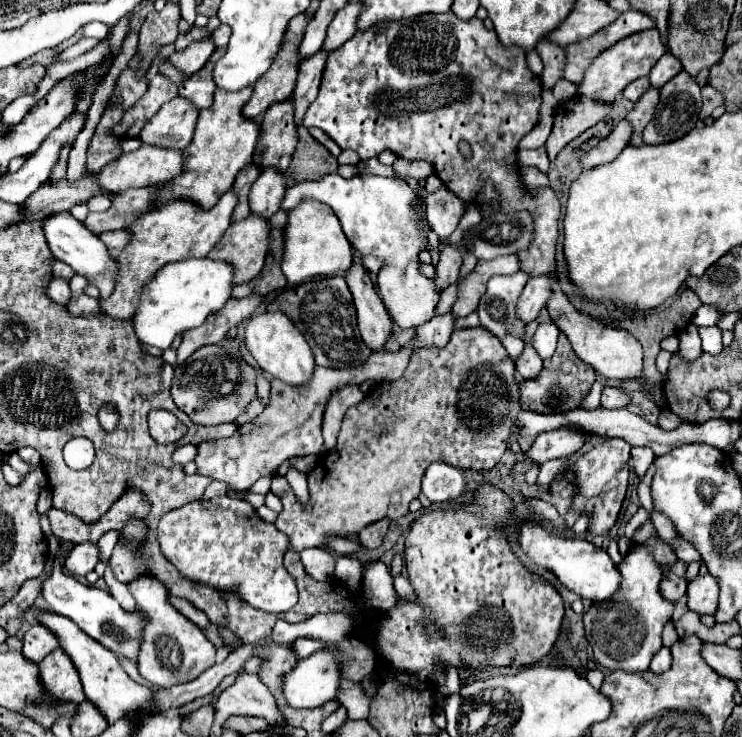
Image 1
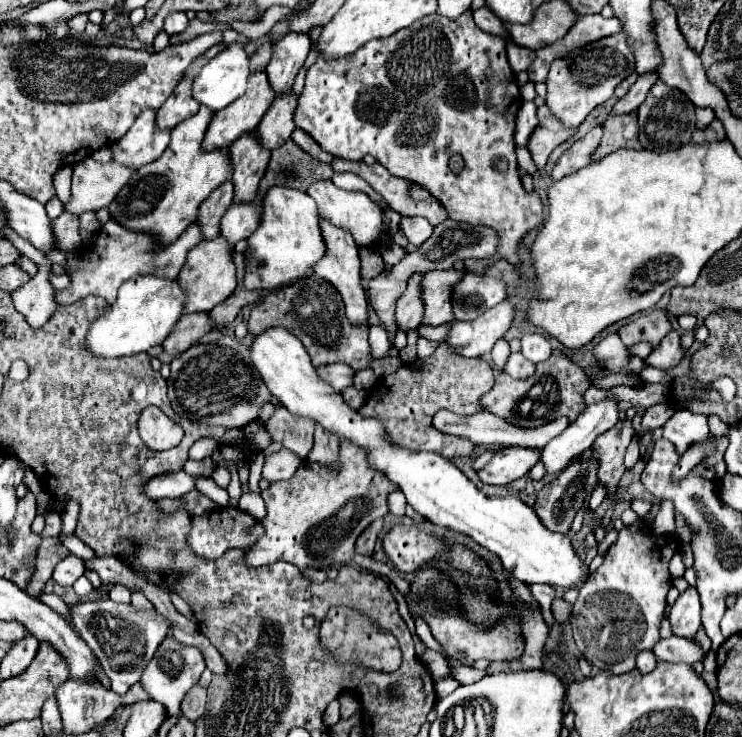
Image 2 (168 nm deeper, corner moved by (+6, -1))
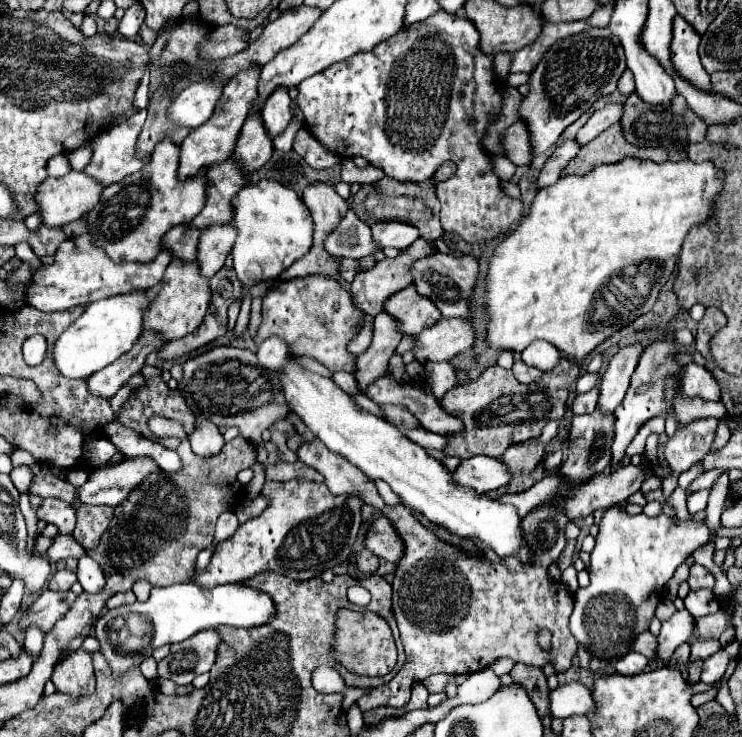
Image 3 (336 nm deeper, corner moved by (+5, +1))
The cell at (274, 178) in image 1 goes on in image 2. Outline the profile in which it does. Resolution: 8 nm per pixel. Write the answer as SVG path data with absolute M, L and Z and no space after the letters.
M258 201L236 203L236 205L232 203L226 211L226 215L222 217L220 237L224 237L232 247L238 241L248 239L260 223L260 209L258 207L260 207Z

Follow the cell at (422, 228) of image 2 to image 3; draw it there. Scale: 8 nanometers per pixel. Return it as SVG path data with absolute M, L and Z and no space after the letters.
M401 221L375 223L371 231L373 231L373 239L381 247L395 247L395 249L405 249L419 237L419 229L415 229L409 223L401 223Z

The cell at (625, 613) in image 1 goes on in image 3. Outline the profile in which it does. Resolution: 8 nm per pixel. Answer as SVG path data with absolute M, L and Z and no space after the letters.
M617 505L607 509L601 523L597 545L591 551L591 583L585 589L575 593L575 611L571 615L571 633L579 645L583 645L597 659L617 663L623 655L631 651L637 635L649 631L649 621L655 617L655 609L663 597L665 585L673 577L675 569L703 543L709 541L709 529L701 521L679 521L673 523L671 517L661 513L659 517L645 517L643 513L637 517L629 517Z

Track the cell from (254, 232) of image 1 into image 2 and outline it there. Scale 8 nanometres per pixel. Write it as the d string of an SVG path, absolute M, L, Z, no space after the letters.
M218 237L212 241L202 241L196 247L190 249L186 263L182 271L178 273L178 281L186 289L186 311L184 313L198 313L198 311L210 311L222 299L228 299L236 287L236 275L234 275L234 263L232 263L232 247Z

